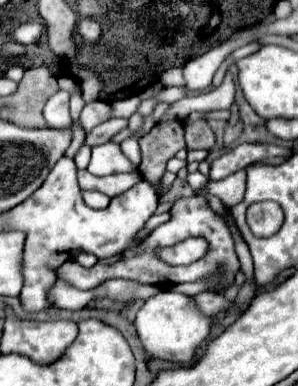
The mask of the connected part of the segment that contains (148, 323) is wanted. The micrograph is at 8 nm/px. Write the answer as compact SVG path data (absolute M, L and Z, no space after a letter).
M164 291L164 293L158 293L156 297L150 297L142 305L142 309L136 315L134 325L136 325L138 339L150 357L170 361L176 365L190 365L196 355L196 349L210 335L212 319L198 309L194 297L184 295L184 293Z

